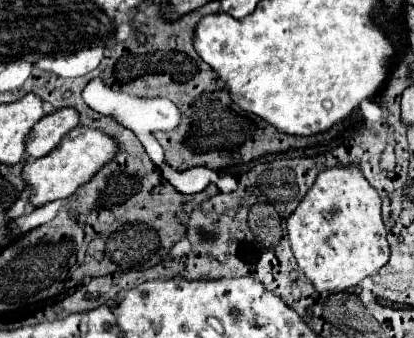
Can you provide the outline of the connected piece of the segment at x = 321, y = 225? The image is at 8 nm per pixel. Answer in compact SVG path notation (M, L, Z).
M355 164L333 166L319 172L315 184L299 202L295 212L287 220L287 232L291 250L297 258L299 270L313 282L319 292L339 292L359 284L363 278L381 270L389 260L389 244L385 238L385 226L381 218L381 196L367 182L361 168Z

